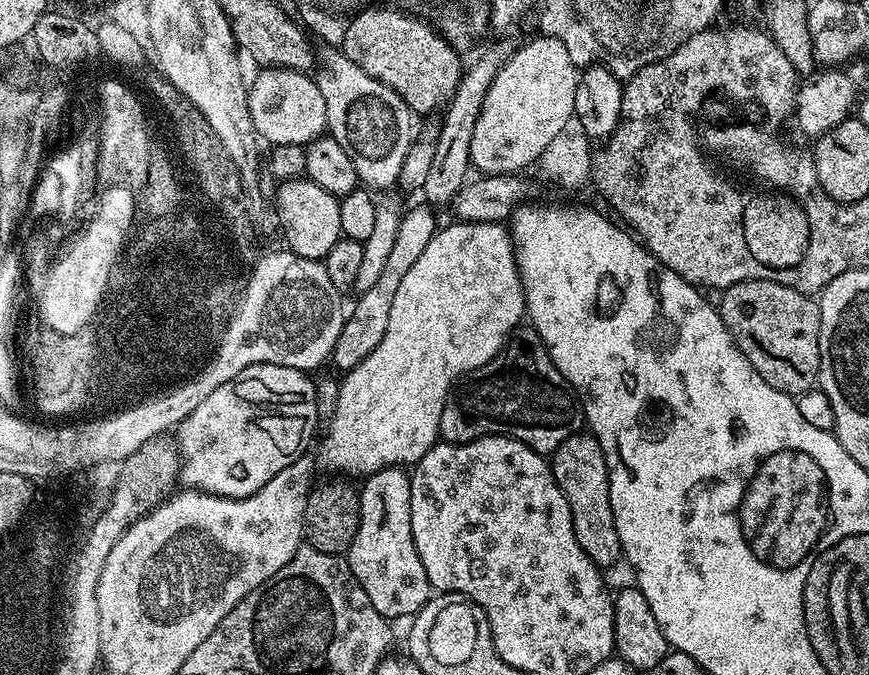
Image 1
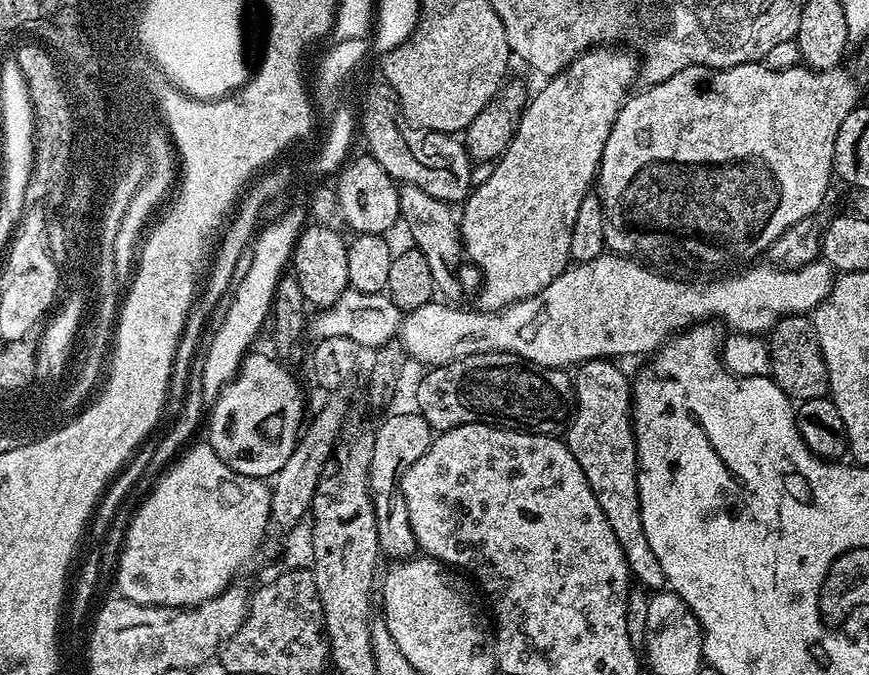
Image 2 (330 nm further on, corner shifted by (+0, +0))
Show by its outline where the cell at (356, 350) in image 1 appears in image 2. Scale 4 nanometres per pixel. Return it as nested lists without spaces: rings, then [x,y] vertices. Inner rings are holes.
[[[249,351],[231,382],[221,390],[220,396],[211,404],[212,417],[208,420],[206,442],[212,447],[214,454],[218,454],[218,458],[222,458],[222,462],[226,462],[226,466],[230,466],[238,474],[272,478],[278,470],[282,470],[282,466],[286,466],[286,458],[290,458],[302,431],[302,421],[305,419],[304,392],[300,389],[299,382],[292,377],[291,367],[285,366],[267,351],[266,353],[256,351]]]

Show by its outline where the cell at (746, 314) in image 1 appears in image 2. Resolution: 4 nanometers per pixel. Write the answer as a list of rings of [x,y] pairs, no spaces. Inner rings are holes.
[[[807,315],[784,316],[776,323],[766,340],[768,353],[772,355],[771,377],[788,395],[789,400],[813,400],[828,396],[828,371],[818,342],[816,325]]]

